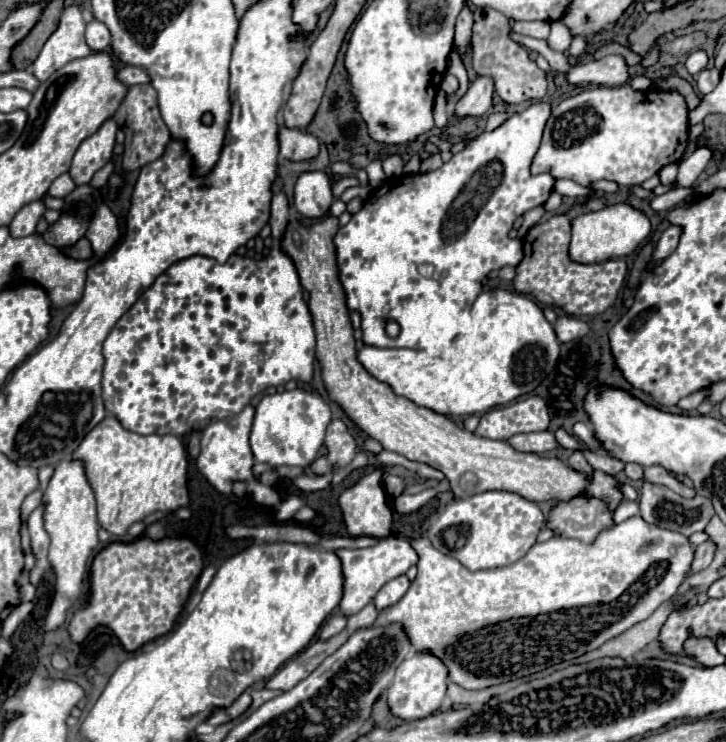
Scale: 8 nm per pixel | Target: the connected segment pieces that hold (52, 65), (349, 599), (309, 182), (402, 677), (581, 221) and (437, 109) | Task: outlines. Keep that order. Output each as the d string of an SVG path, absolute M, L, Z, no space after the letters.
M70 4L62 10L60 22L56 32L46 40L42 52L38 54L38 60L32 64L30 72L40 80L48 80L52 72L68 64L70 60L84 58L92 50L88 48L84 40L84 20L80 14L80 8L76 4Z
M396 536L382 538L376 546L372 548L362 548L362 550L336 550L340 562L342 562L342 574L344 574L344 594L338 604L338 610L348 618L356 612L360 612L366 604L372 602L374 594L392 578L402 576L412 564L418 562L418 554L414 548Z
M304 172L294 188L294 206L306 218L318 218L332 204L332 188L326 172Z
M412 652L396 668L394 680L386 690L386 702L392 716L402 718L402 720L420 720L436 712L446 694L446 678L448 678L448 670L436 656L428 652Z
M626 202L606 206L604 210L582 214L572 220L572 242L570 242L570 258L582 264L606 262L612 258L624 258L632 254L650 234L652 226L644 212L632 208Z
M442 90L434 100L434 120L436 120L436 126L444 126L448 122L448 94Z

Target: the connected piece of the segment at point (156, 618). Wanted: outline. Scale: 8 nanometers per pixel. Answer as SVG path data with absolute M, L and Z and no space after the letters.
M140 538L134 542L114 542L108 544L104 550L100 550L92 562L92 572L90 572L90 600L88 604L78 610L68 626L70 636L74 642L82 642L88 632L98 626L104 624L108 628L114 630L114 634L118 636L118 640L122 642L122 646L128 652L138 650L142 644L166 634L172 630L176 618L180 616L186 600L190 598L190 592L200 576L204 568L203 553L198 550L190 540L186 538L164 538L160 542L154 542L150 538Z

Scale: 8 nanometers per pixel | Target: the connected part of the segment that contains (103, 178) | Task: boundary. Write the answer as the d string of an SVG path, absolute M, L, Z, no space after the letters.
M108 162L104 168L100 168L94 176L92 176L92 180L90 180L90 186L92 188L102 188L106 182L108 182L108 178L110 178L110 174L112 174L112 162Z

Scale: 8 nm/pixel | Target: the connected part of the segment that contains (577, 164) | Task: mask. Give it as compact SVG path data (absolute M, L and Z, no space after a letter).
M630 84L608 88L590 88L562 100L546 124L542 144L532 160L530 172L542 174L548 172L554 178L568 178L580 186L590 186L596 180L614 180L620 186L640 186L644 180L652 178L666 164L678 162L688 146L688 106L678 92L658 92L646 90L636 92Z

